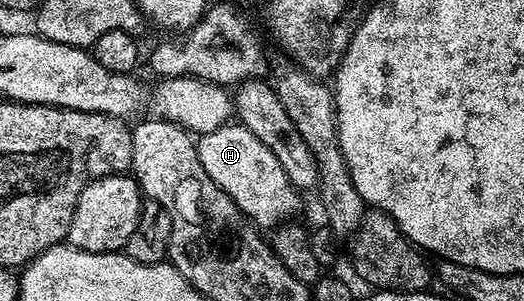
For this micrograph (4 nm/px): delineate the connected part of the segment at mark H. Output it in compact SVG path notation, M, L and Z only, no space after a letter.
M228 122L209 134L198 137L199 161L205 166L205 174L233 203L243 215L260 230L278 229L299 212L300 189L293 186L289 174L277 162L277 154L260 142L249 130L238 122Z

